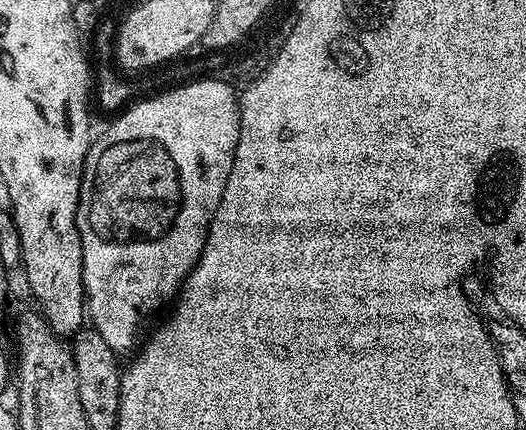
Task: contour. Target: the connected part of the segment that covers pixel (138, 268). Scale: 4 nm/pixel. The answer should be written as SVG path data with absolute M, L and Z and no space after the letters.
M203 82L203 86L191 84L191 90L183 90L176 85L164 94L137 102L112 117L115 119L107 131L92 141L83 165L75 221L81 244L85 314L101 340L119 356L136 349L135 337L143 313L159 294L167 298L172 293L172 297L189 277L208 214L222 190L235 142L235 110L227 86Z

